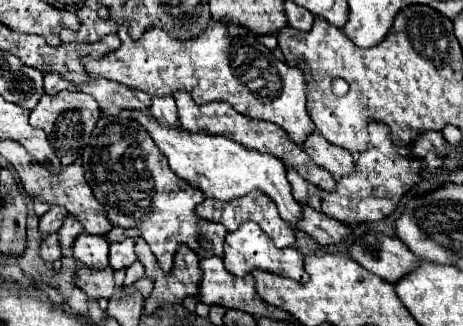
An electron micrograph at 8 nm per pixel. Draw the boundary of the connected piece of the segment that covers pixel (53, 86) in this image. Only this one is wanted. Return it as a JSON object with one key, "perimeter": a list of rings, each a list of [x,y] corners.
{"perimeter":[[[45,74],[45,80],[43,80],[45,94],[57,94],[65,88],[67,88],[67,82],[63,82],[63,78],[59,78],[59,74]]]}

